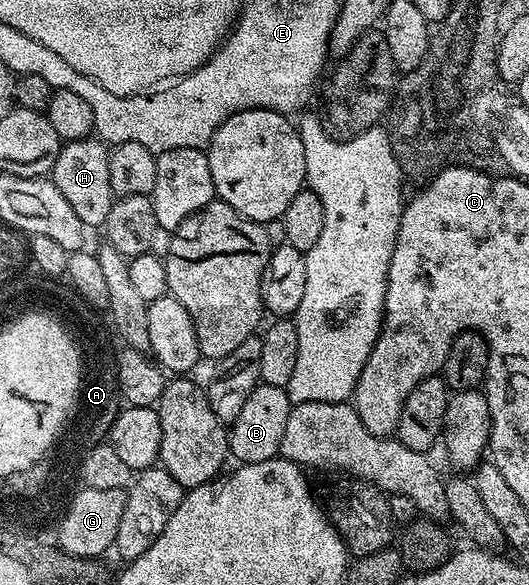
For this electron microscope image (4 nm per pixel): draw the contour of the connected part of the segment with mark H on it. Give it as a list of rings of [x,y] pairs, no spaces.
[[[100,138],[67,141],[61,147],[50,173],[54,186],[62,190],[66,202],[70,202],[74,214],[78,214],[78,218],[82,218],[86,226],[92,226],[92,224],[102,226],[106,218],[110,218],[114,197],[110,186],[109,151],[109,145]]]

